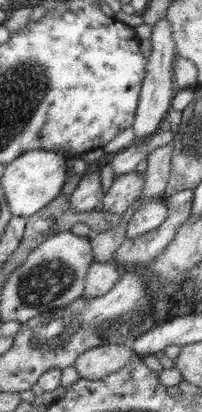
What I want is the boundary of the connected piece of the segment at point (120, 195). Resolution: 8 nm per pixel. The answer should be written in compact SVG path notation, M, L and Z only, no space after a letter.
M136 170L114 177L109 190L102 196L102 211L123 215L137 201L143 181L144 177Z

